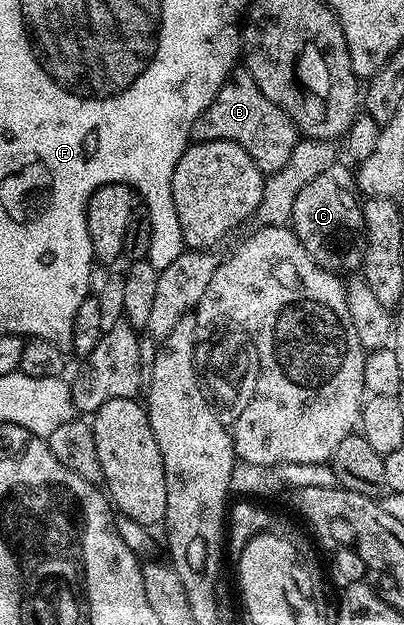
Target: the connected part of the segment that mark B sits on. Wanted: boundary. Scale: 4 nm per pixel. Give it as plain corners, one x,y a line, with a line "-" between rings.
237,68
229,74
228,79
218,88
218,96
210,100
206,112
194,120
192,142
233,142
238,144
254,160
254,164
266,176
278,172
288,163
298,141
296,125
260,91
254,84
254,76
243,68

